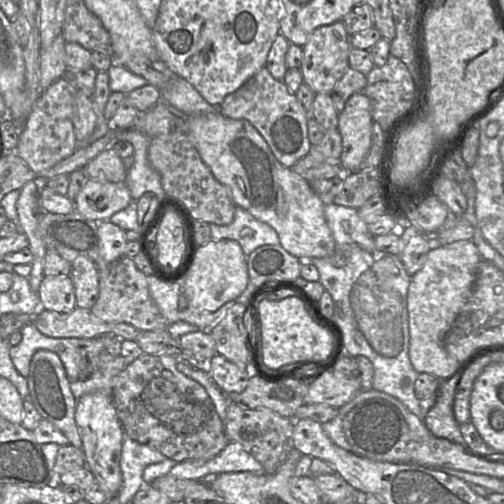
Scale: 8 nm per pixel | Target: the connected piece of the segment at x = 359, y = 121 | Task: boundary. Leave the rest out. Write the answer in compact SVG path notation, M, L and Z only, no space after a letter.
M363 92L349 97L337 125L342 138L339 164L344 172L360 169L371 147L373 123L369 98Z

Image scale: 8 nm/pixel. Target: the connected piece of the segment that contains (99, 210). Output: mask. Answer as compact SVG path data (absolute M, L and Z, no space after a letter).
M89 179L74 199L75 211L85 217L104 221L133 201L126 182Z

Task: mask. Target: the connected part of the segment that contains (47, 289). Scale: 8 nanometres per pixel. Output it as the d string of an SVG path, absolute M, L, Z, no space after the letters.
M69 275L45 276L37 295L42 309L68 313L76 308L74 285Z

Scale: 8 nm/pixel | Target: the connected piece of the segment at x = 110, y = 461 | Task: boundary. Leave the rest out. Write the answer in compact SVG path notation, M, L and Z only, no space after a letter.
M95 391L82 396L76 404L75 422L82 440L81 448L85 453L85 467L90 469L109 501L116 496L122 484L120 459L123 444L123 428L111 395Z

